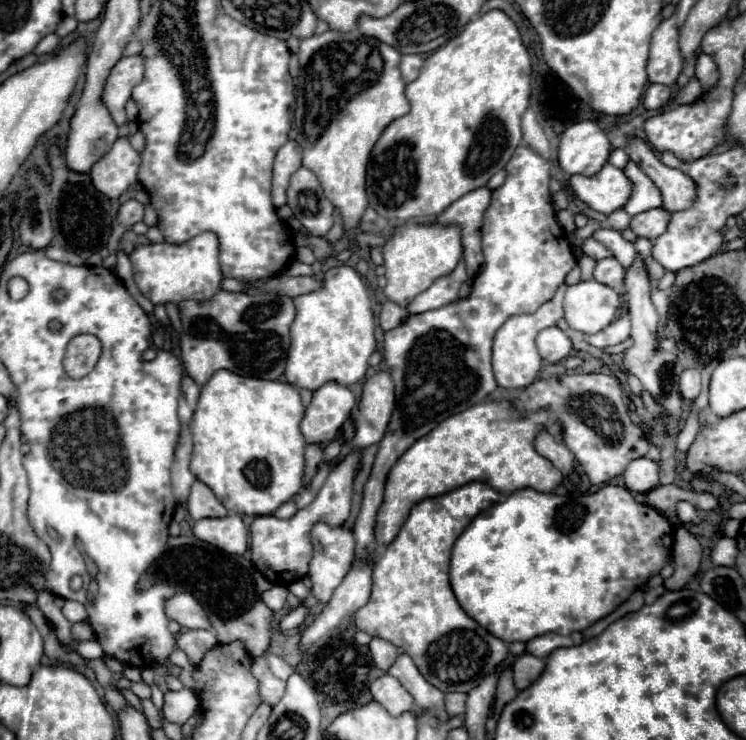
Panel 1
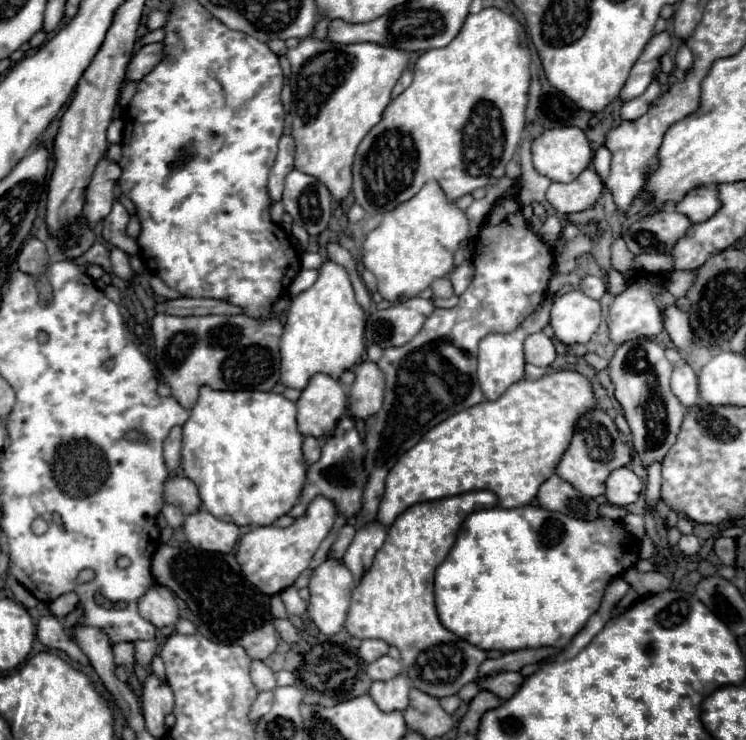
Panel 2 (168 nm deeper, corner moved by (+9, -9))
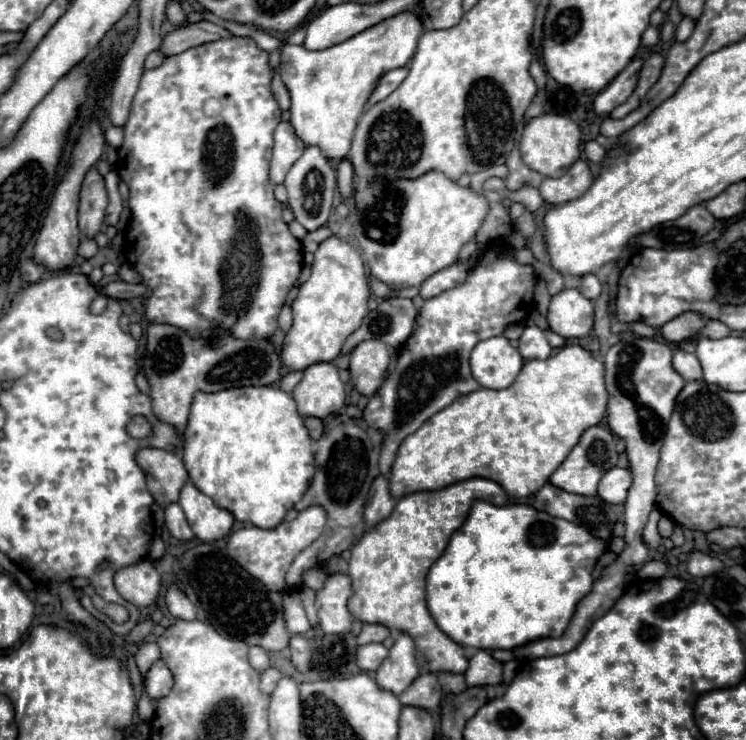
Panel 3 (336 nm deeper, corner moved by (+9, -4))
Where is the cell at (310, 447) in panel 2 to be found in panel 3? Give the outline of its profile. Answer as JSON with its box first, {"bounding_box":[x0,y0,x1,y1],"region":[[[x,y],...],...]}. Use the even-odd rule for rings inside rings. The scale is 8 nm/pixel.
{"bounding_box":[305,417,323,439],"region":[[[307,417],[305,419],[305,427],[309,429],[309,435],[311,435],[311,439],[319,439],[321,437],[321,433],[323,433],[323,421],[321,419],[317,419],[317,417]]]}

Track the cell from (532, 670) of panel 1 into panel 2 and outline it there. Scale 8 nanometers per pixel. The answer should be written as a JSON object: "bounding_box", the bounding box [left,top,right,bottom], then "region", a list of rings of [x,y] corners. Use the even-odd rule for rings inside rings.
{"bounding_box":[481,672,525,700],"region":[[[501,672],[493,678],[481,680],[481,686],[485,690],[493,690],[493,694],[497,694],[501,700],[509,700],[519,690],[523,680],[525,678],[519,672]]]}

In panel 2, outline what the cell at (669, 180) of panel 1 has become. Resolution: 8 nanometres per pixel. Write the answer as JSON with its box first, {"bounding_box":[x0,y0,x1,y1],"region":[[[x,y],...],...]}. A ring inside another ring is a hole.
{"bounding_box":[673,186,719,224],"region":[[[713,186],[693,188],[685,194],[685,198],[681,202],[677,202],[673,206],[675,212],[687,216],[693,224],[705,222],[707,218],[711,218],[717,212],[717,208],[719,208],[717,190]]]}

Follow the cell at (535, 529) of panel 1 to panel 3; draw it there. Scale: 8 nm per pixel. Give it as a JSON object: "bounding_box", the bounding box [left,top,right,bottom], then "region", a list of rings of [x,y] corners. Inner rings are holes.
{"bounding_box":[427,501,607,651],"region":[[[475,501],[467,521],[451,535],[447,549],[431,565],[431,569],[427,573],[427,607],[429,607],[429,613],[433,615],[437,627],[447,637],[451,637],[455,643],[459,643],[461,647],[495,651],[495,649],[515,649],[515,647],[527,645],[527,643],[543,639],[543,637],[561,637],[561,633],[569,625],[569,617],[573,615],[573,605],[577,605],[577,601],[581,597],[585,597],[585,593],[589,593],[589,589],[593,587],[593,575],[591,573],[593,573],[593,567],[595,567],[597,559],[601,557],[601,553],[605,549],[607,549],[607,545],[603,541],[597,541],[595,537],[589,537],[589,533],[585,533],[585,529],[581,529],[579,525],[573,525],[571,521],[565,521],[565,519],[551,517],[549,513],[541,513],[535,507],[515,505],[515,503],[497,507],[497,505],[487,503],[487,501]]]}

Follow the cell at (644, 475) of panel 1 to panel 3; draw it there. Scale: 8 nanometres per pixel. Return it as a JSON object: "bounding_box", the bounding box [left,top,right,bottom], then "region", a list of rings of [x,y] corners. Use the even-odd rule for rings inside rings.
{"bounding_box":[597,467,633,503],"region":[[[613,467],[601,477],[597,493],[607,503],[623,503],[627,499],[627,491],[631,487],[631,481],[633,481],[633,477],[631,477],[629,469]]]}

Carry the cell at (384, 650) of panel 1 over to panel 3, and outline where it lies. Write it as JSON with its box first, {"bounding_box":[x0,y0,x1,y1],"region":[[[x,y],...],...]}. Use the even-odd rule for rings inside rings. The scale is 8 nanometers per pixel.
{"bounding_box":[357,623,391,645],"region":[[[365,623],[361,633],[357,635],[357,643],[359,645],[365,645],[369,641],[383,641],[385,637],[391,635],[391,629],[385,627],[385,625],[379,625],[379,623]]]}

